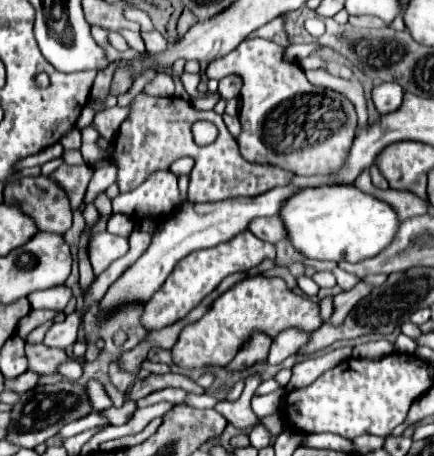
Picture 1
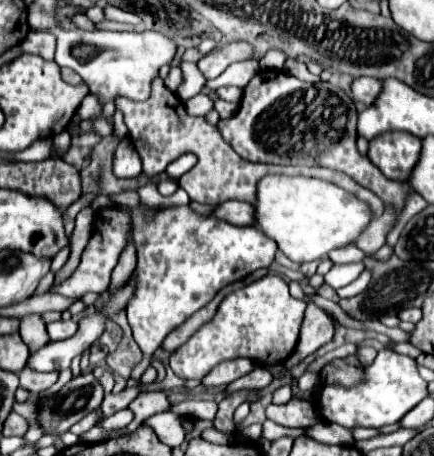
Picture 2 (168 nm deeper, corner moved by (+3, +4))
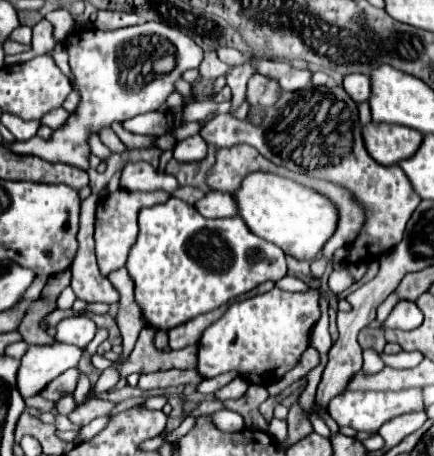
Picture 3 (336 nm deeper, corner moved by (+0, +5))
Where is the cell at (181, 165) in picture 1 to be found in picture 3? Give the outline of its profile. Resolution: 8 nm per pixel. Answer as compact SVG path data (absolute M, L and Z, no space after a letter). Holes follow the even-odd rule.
M200 135L178 141L174 147L174 159L178 163L198 163L206 157L206 141Z

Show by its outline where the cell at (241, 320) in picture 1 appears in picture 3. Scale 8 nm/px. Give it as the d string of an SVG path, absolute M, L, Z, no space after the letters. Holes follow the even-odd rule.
M274 287L268 293L234 301L226 313L202 333L196 369L202 379L210 379L234 369L246 381L256 385L278 381L298 363L300 353L310 341L310 329L320 315L318 289L308 289L306 293L288 293Z

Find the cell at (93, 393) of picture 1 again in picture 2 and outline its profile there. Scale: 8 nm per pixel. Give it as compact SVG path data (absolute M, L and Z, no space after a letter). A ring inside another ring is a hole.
M97 366L95 368L95 378L103 384L103 390L105 390L105 394L109 394L111 390L113 390L113 384L115 384L115 378L113 378L113 374L107 370L107 368L101 368L101 366Z

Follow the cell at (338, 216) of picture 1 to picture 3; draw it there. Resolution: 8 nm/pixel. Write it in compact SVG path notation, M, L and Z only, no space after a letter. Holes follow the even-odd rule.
M250 173L242 181L242 189L234 193L234 199L238 201L238 209L242 209L238 215L248 229L268 243L282 247L294 259L312 261L338 227L338 209L326 195L276 173Z

